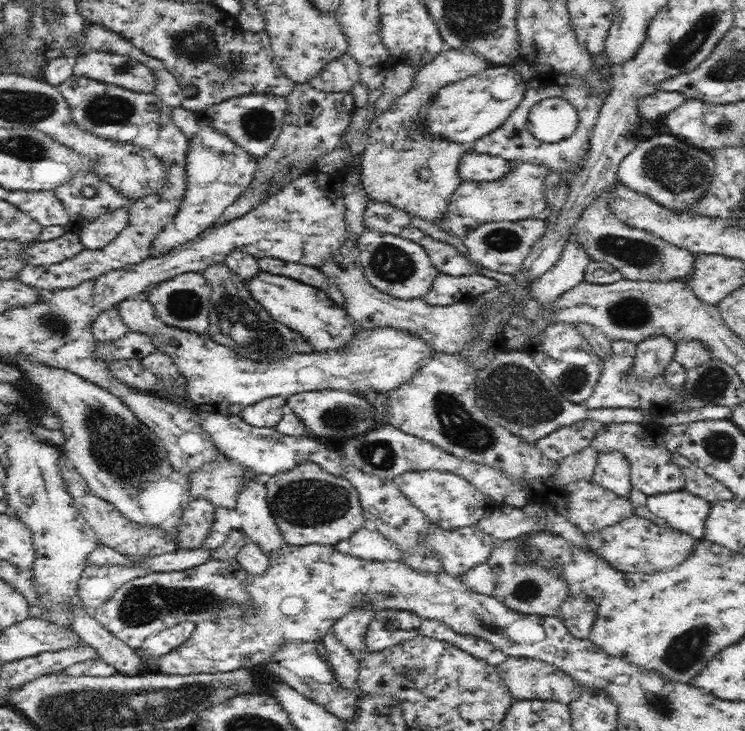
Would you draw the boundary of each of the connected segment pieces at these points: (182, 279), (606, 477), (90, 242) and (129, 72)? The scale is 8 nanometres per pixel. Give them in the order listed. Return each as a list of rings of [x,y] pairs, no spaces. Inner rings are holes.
[[[184,272],[155,286],[148,300],[156,307],[162,320],[170,326],[202,335],[210,327],[212,285],[200,272]]]
[[[606,449],[600,451],[592,477],[595,484],[600,482],[606,487],[614,489],[618,495],[630,494],[631,471],[630,459],[622,449]]]
[[[124,207],[106,210],[94,220],[85,222],[78,230],[79,240],[84,249],[98,250],[112,242],[128,222],[128,212]]]
[[[90,52],[76,58],[73,74],[130,90],[153,92],[152,71],[129,56]]]

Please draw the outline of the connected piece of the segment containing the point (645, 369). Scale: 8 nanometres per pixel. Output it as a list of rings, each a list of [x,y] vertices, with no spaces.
[[[666,334],[644,338],[637,344],[634,371],[640,377],[651,377],[664,373],[665,368],[674,361],[678,342]]]

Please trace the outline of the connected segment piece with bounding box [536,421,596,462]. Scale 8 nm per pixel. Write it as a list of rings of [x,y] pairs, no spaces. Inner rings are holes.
[[[582,421],[562,427],[537,440],[536,445],[552,459],[567,461],[568,456],[588,444],[592,444],[596,431],[594,422]]]

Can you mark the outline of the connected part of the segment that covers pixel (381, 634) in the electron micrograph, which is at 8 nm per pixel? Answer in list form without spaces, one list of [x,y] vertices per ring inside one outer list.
[[[394,607],[377,609],[365,634],[363,648],[374,653],[416,636],[421,619],[414,611]]]

